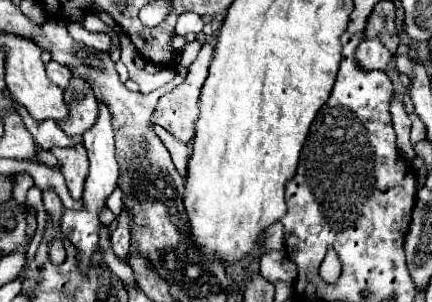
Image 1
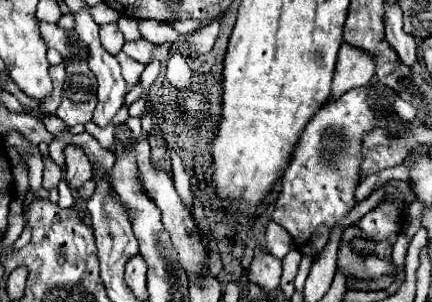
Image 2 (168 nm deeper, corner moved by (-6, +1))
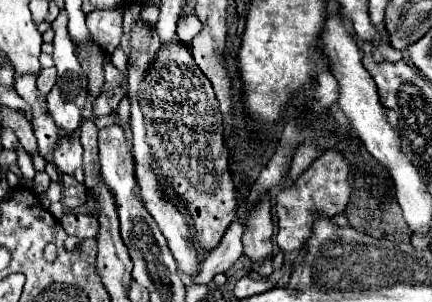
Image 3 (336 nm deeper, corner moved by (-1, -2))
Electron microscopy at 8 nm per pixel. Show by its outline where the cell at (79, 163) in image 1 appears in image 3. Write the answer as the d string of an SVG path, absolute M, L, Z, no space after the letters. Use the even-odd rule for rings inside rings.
M79 132L65 136L59 140L55 152L53 152L53 162L55 166L63 172L73 176L77 182L83 182L83 148L79 144Z

